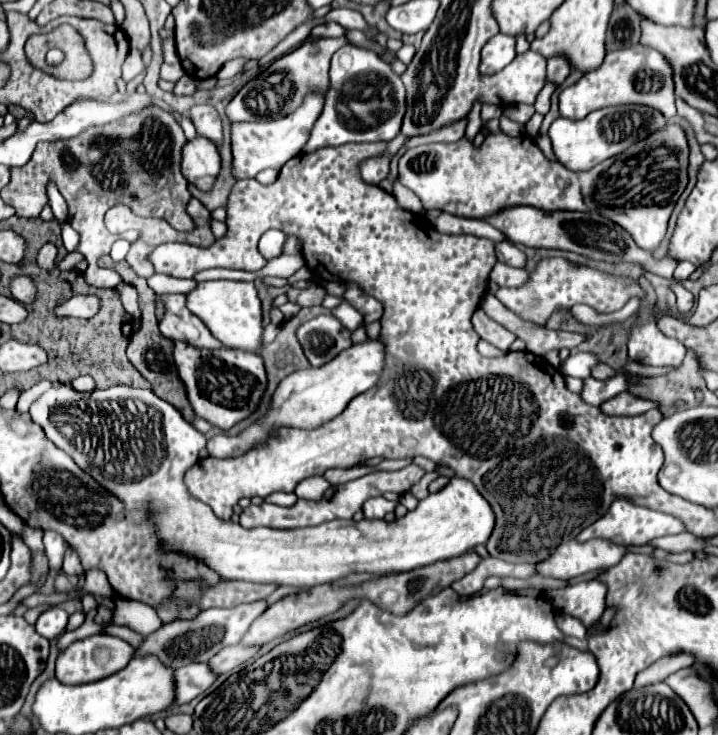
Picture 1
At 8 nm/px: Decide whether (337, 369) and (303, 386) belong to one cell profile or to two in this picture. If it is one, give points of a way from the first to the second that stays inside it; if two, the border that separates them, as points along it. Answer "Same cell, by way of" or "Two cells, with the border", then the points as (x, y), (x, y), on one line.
Same cell, by way of (318, 379)

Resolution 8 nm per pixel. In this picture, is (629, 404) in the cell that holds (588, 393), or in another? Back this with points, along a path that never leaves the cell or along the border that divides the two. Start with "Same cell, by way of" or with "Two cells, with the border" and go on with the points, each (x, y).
Two cells, with the border (601, 406), (605, 401), (607, 401), (607, 399), (611, 399), (611, 397), (616, 397), (619, 393), (628, 391)

